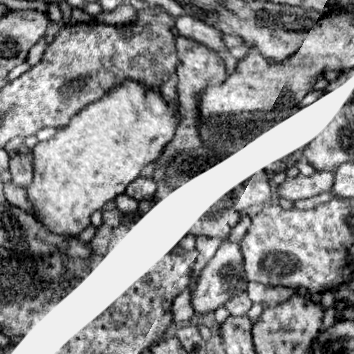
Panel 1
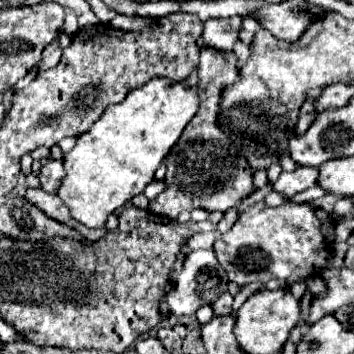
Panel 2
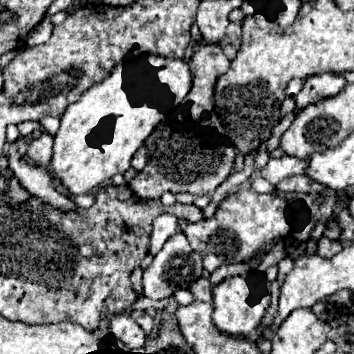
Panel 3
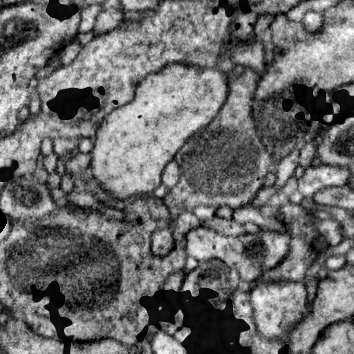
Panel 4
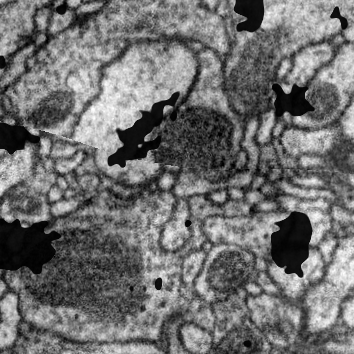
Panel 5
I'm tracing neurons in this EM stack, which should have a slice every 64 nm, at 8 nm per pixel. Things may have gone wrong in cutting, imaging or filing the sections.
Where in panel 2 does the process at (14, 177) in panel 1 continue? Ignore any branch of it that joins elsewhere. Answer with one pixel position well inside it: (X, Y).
(50, 176)

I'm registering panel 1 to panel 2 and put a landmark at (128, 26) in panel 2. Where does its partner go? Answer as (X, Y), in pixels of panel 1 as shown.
(102, 18)

